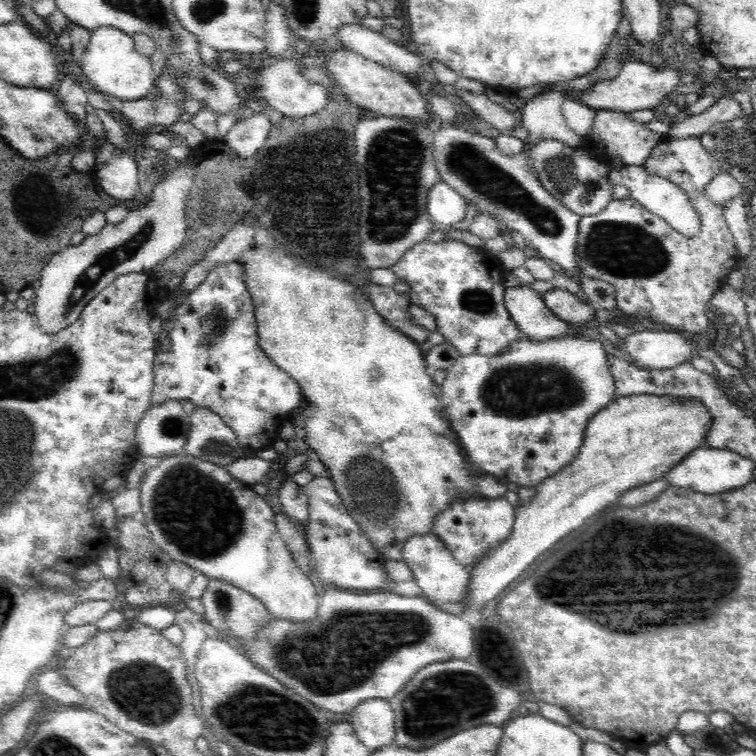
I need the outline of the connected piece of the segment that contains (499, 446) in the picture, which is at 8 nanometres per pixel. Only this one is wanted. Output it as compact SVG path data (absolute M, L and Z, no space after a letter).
M596 336L590 340L586 340L584 337L564 337L543 341L532 341L522 337L514 341L505 351L494 356L469 354L458 358L450 368L445 370L445 379L440 387L441 401L446 409L447 421L450 429L454 431L456 439L458 439L461 451L467 458L467 470L473 476L476 476L476 472L477 474L480 474L480 472L492 474L500 481L512 482L512 484L528 486L528 488L542 484L546 478L556 474L564 466L568 466L580 452L580 446L584 442L584 433L586 433L590 418L616 400L616 387L608 365L608 356L604 353L604 348Z

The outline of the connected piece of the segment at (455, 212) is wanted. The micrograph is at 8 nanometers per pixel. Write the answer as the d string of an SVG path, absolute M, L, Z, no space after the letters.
M442 181L429 191L426 200L431 222L446 226L462 223L466 219L467 206L466 199Z

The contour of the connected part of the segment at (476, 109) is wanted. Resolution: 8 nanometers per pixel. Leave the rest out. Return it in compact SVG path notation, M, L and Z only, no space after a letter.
M456 87L454 90L456 90L458 98L466 102L468 108L482 118L486 124L490 124L492 128L497 128L500 131L510 130L514 128L516 124L519 124L519 121L514 119L514 115L512 115L510 111L488 99L484 92L477 94L464 89L456 89Z

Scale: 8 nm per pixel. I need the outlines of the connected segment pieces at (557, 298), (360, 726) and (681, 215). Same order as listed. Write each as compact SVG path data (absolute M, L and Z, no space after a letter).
M555 288L544 293L543 296L548 308L558 318L572 325L590 321L598 310L577 295L568 292L568 290Z
M385 699L360 702L350 712L349 722L357 737L372 750L380 750L395 739L395 714Z
M626 166L619 171L622 177L622 185L628 189L630 199L638 201L639 205L648 212L664 219L669 227L683 236L692 238L700 234L701 221L692 205L692 201L688 200L686 192L676 186L674 182L662 178L652 173L648 173L644 166Z

